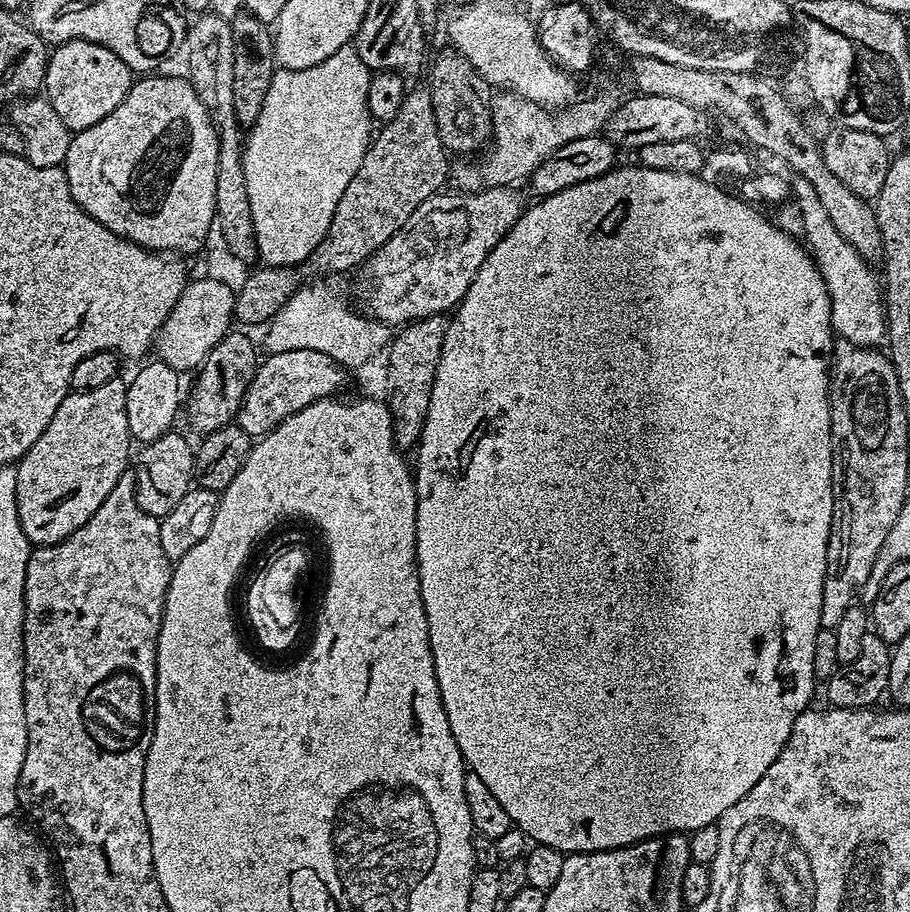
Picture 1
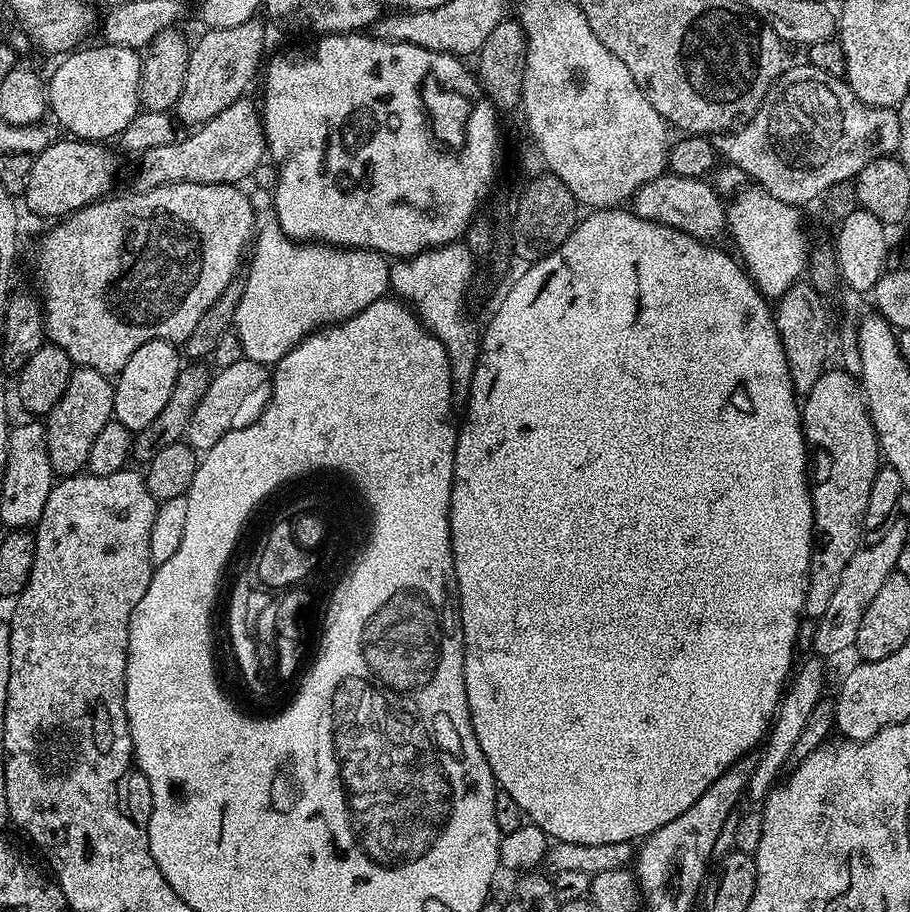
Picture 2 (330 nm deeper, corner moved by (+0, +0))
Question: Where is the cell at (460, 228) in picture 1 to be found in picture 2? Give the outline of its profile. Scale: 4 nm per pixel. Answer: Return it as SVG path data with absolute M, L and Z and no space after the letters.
M663 174L646 182L633 193L630 208L644 220L656 220L679 232L690 234L701 242L716 242L726 232L726 204L719 198L716 188L707 179Z

